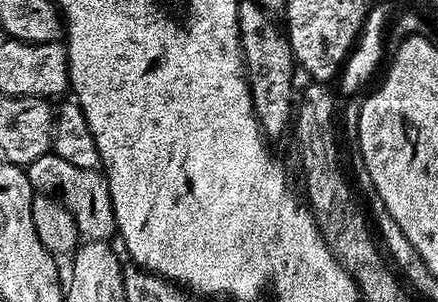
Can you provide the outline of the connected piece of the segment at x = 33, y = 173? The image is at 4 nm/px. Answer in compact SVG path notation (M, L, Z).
M47 154L25 165L24 171L37 195L56 198L56 202L60 202L60 206L72 214L79 237L107 242L115 239L118 223L112 210L112 194L105 175L98 168L84 170L84 166L72 166L72 162L64 162L64 158Z

